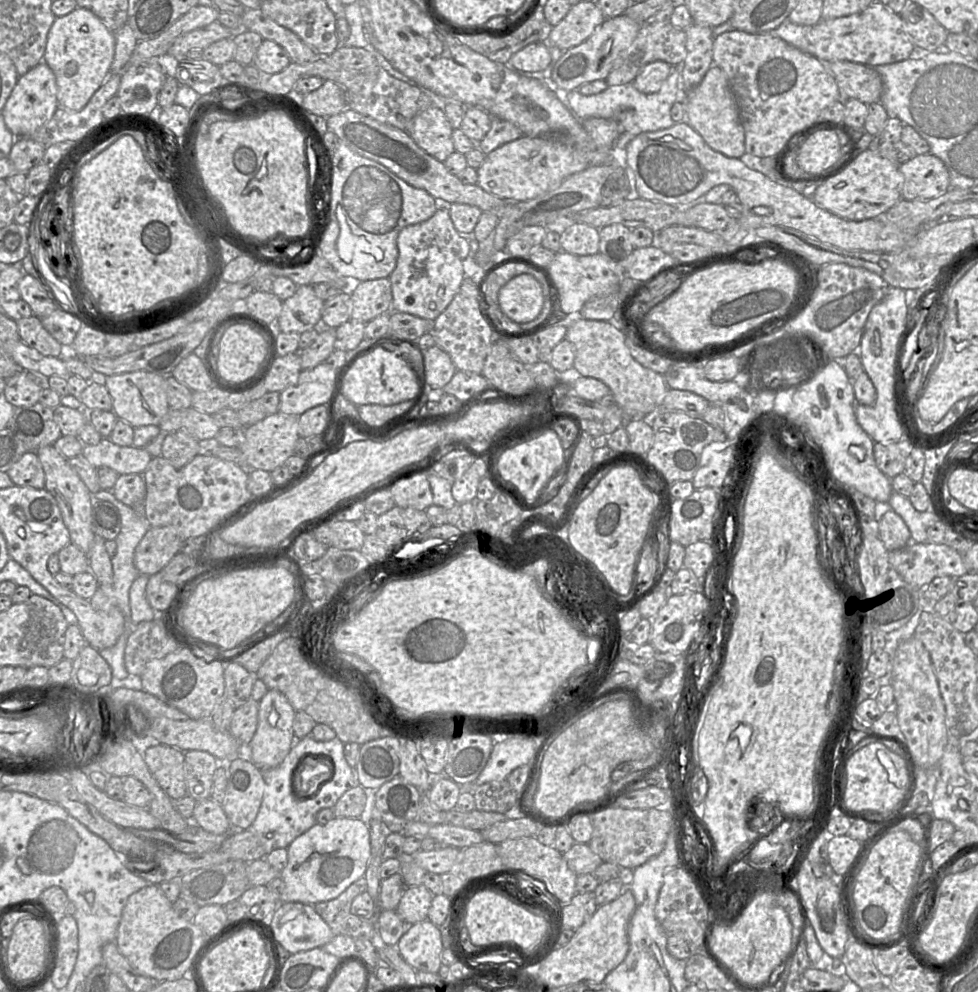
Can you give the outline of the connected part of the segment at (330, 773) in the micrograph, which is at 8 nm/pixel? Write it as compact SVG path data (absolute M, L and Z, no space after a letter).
M327 757L316 758L319 758L319 761L314 764L303 761L298 768L295 768L295 791L300 794L297 799L301 799L301 796L309 796L317 789L321 791L321 788L334 777L333 762Z

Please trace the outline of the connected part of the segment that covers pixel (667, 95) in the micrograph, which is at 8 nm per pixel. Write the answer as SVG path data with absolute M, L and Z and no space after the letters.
M674 67L656 93L643 94L632 83L608 86L604 91L594 95L583 95L578 90L567 94L571 112L580 120L588 118L616 119L621 123L622 133L613 148L613 159L621 156L627 144L643 132L653 132L673 126L670 110L673 104L682 97L682 78L680 67Z

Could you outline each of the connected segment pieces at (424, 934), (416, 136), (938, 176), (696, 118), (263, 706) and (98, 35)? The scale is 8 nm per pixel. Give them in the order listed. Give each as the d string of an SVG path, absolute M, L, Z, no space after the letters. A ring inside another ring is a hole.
M428 919L408 925L395 946L404 961L416 971L438 973L444 949L439 927Z
M434 104L420 112L410 124L410 136L427 154L444 162L455 152L453 128L442 104Z
M928 153L916 155L899 166L903 175L902 199L928 200L950 189L950 176L941 159Z
M712 65L698 86L684 94L684 117L679 123L687 123L696 130L706 144L713 150L730 158L740 158L745 152L745 134L735 96L731 90L725 72Z
M269 689L259 701L258 725L254 737L248 746L240 745L240 754L249 757L262 771L281 764L296 742L293 731L295 713L296 710L284 694Z
M77 7L67 15L56 17L48 32L42 61L55 74L58 107L72 111L82 110L109 76L114 53L114 32L92 11ZM68 62L77 65L77 72L72 76L65 74Z

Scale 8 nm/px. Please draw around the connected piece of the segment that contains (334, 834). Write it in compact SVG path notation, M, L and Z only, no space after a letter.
M335 817L326 824L316 823L288 847L288 862L281 871L284 890L279 904L298 902L316 905L341 895L352 883L364 877L371 855L368 826L359 818Z

